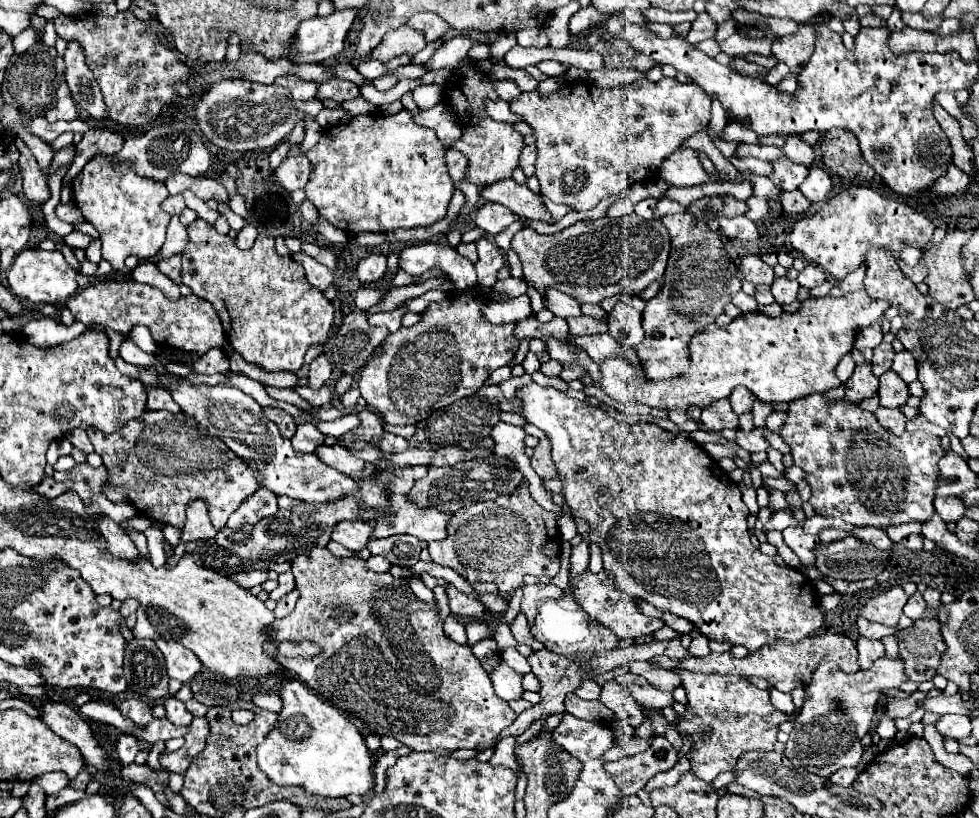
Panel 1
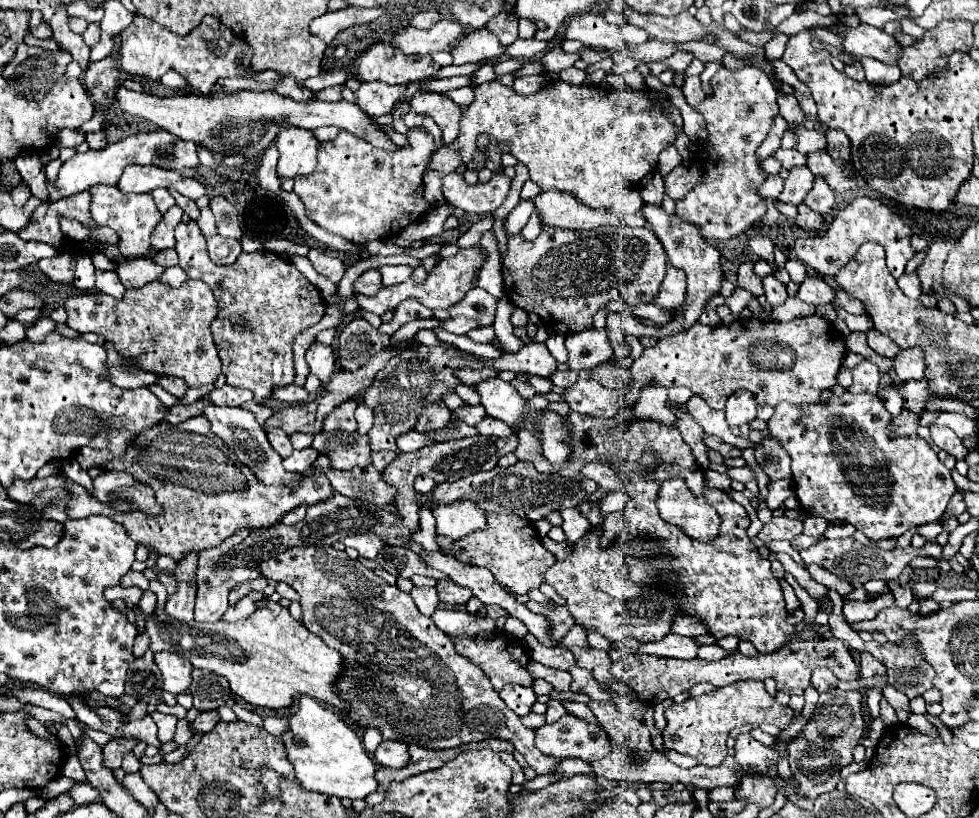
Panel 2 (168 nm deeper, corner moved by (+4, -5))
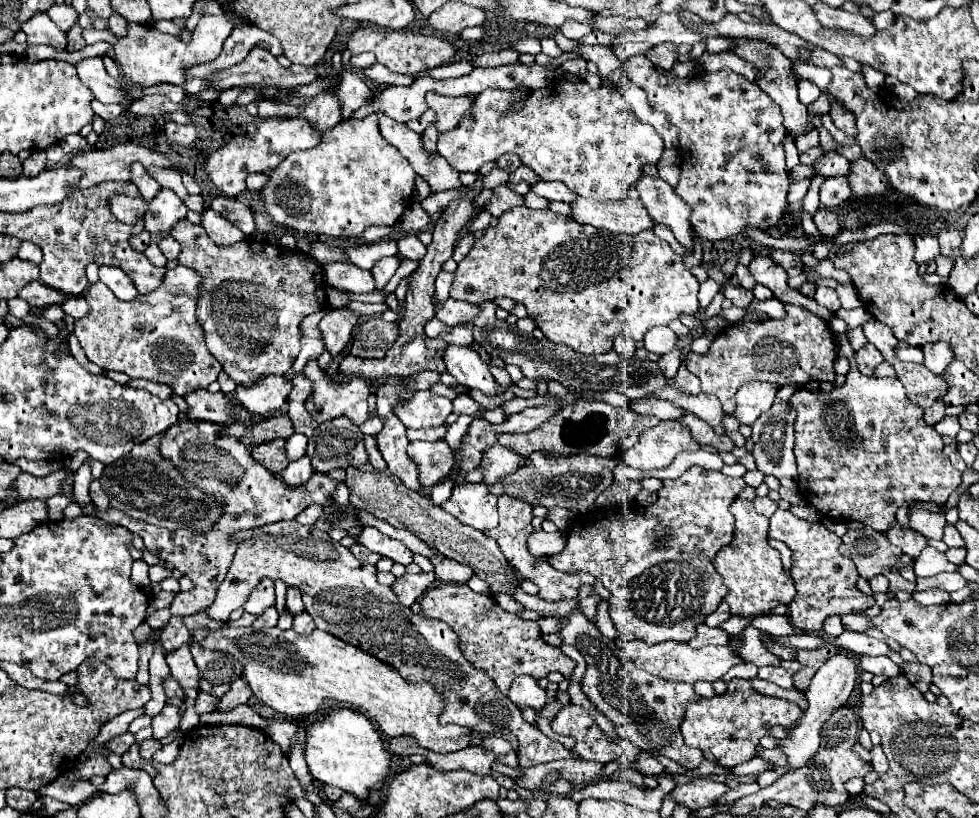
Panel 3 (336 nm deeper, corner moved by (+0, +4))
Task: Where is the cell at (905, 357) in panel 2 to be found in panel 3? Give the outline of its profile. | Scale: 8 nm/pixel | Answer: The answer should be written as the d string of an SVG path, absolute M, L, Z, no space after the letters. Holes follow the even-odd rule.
M931 342L923 346L925 352L925 366L933 372L933 374L943 374L943 370L955 360L953 350L949 348L949 344L945 342Z

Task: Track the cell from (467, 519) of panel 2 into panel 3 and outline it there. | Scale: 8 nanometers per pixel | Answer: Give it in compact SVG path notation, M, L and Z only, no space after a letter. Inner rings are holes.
M481 482L455 486L451 500L443 502L441 508L477 530L497 526L497 496Z

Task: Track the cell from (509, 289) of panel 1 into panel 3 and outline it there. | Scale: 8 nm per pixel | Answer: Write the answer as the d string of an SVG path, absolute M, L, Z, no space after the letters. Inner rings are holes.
M433 296L433 306L435 306L435 312L437 312L437 320L441 320L443 324L449 324L449 326L465 324L465 322L473 320L473 316L479 314L477 304L459 302L459 300L453 300L453 298L447 298L445 302L437 302L437 298Z

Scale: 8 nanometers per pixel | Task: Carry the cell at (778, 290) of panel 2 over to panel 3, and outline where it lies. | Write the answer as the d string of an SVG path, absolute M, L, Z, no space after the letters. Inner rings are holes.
M755 254L753 260L751 260L751 264L749 264L747 268L749 268L749 272L753 274L753 278L755 278L759 284L763 284L763 286L767 286L767 288L773 290L773 294L775 294L777 300L787 302L787 304L803 306L803 308L811 310L813 314L825 318L827 322L831 320L831 312L829 312L827 308L819 306L815 300L811 300L811 298L803 296L801 292L791 290L791 288L787 286L787 272L785 272L779 264L775 264L769 256Z

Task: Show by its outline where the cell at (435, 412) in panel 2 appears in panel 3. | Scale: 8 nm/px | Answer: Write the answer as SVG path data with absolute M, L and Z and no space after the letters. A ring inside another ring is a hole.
M429 390L425 392L413 392L411 398L405 404L397 406L397 418L407 426L407 428L433 428L445 424L447 416L451 414L451 400L443 396L435 396Z

